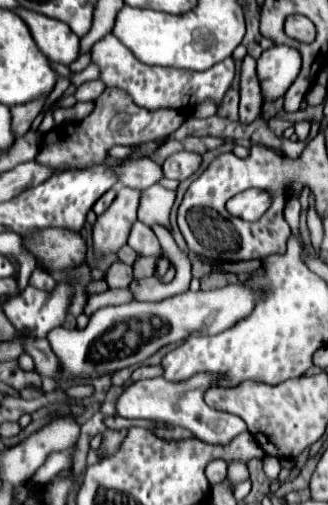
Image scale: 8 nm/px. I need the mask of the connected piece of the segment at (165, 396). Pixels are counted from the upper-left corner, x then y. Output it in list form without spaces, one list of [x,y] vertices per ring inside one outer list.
[[[200,372],[198,376],[192,376],[192,380],[188,380],[184,384],[168,382],[164,378],[138,380],[122,392],[122,396],[118,398],[116,410],[124,418],[150,418],[150,420],[168,422],[168,424],[174,424],[174,426],[188,428],[196,438],[200,438],[204,442],[226,444],[232,438],[236,438],[238,434],[246,432],[248,428],[246,428],[244,420],[240,420],[238,416],[212,410],[204,404],[204,392],[208,388],[220,384],[220,380],[224,380],[224,376],[212,376],[208,372]]]

